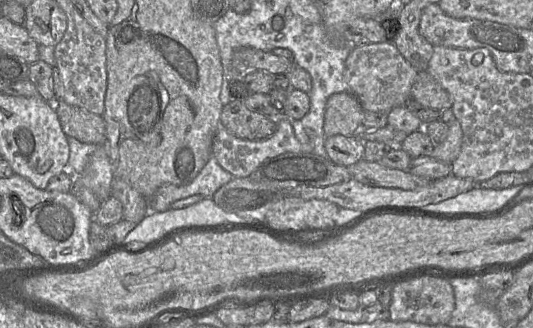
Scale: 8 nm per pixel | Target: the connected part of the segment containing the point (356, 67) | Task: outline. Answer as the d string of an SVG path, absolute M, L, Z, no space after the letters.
M391 41L352 47L345 61L346 92L353 94L362 108L370 112L389 113L393 108L406 106L417 75L418 71Z

